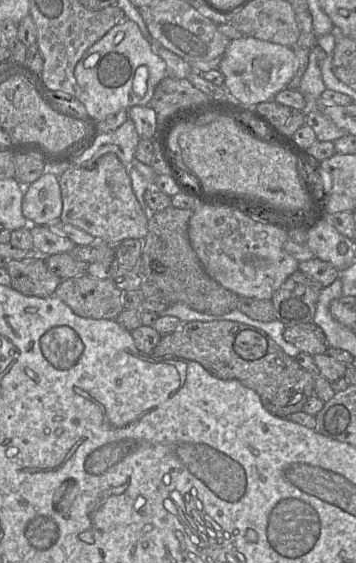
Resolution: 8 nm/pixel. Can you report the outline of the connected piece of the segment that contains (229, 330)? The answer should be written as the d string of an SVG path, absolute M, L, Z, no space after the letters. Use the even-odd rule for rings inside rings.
M189 321L172 333L161 336L152 354L158 358L184 358L201 364L210 374L223 380L238 380L254 390L260 397L264 408L280 418L287 418L302 411L309 397L314 395L316 374L302 368L295 358L288 356L263 330L238 321Z

